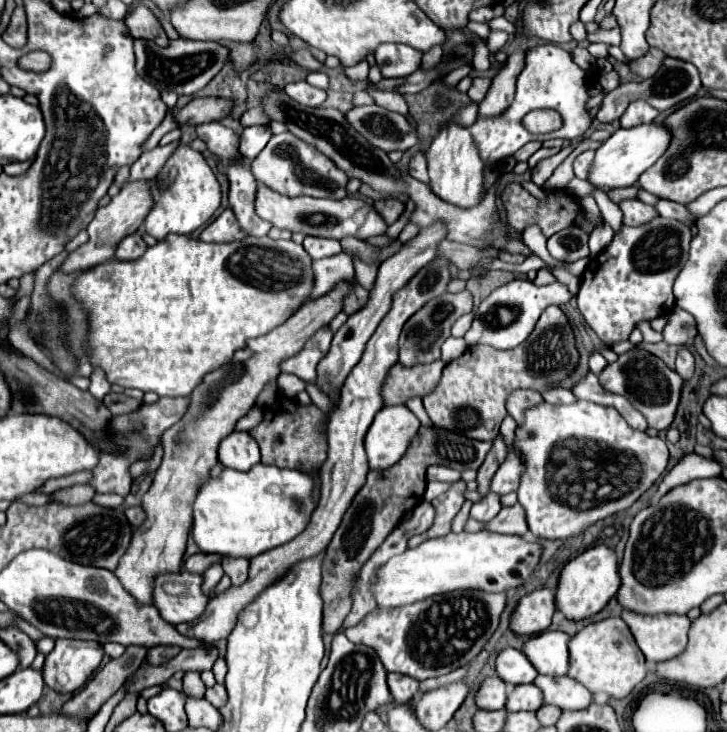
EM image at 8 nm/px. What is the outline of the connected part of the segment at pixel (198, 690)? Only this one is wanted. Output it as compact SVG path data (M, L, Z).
M193 671L185 673L185 677L183 677L183 689L185 689L185 693L195 695L195 697L205 695L205 685L203 685L199 673L193 673Z

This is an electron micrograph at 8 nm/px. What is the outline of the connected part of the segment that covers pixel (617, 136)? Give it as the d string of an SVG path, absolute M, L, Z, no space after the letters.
M647 123L647 125L637 125L631 129L617 129L607 141L601 143L601 147L595 153L595 161L589 169L589 183L599 185L599 187L631 187L637 183L639 175L647 171L667 149L667 141L671 141L671 135L667 129L663 129L661 123Z

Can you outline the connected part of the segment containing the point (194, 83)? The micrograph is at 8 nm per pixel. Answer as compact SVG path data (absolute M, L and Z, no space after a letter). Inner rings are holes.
M135 39L137 73L141 79L151 83L159 91L173 91L177 95L193 95L201 91L229 61L229 49L217 41L191 41L191 39L169 39L167 47L159 47L149 39Z

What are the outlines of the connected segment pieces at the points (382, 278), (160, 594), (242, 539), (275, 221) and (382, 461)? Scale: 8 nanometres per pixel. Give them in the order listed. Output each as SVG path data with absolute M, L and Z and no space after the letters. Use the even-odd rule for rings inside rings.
M435 225L435 229L421 229L419 235L413 241L405 243L399 253L395 253L387 261L383 261L383 265L377 271L377 281L375 281L373 289L369 291L369 301L365 303L365 307L361 307L357 313L353 313L345 325L341 325L341 329L333 337L329 353L319 363L317 385L321 389L323 389L323 373L331 373L331 377L335 379L335 385L343 385L349 371L359 363L363 349L365 349L365 343L371 339L371 335L375 333L381 319L389 313L391 303L393 303L393 295L399 289L403 289L407 285L407 281L413 279L415 273L419 273L419 269L423 269L435 257L435 241L441 241L441 239L443 239L443 229L439 229L439 225Z
M183 571L173 577L171 575L159 577L159 581L155 581L155 607L159 609L161 617L165 617L165 621L171 625L191 623L199 619L209 603L209 597L203 593L201 585L203 585L201 575L183 573ZM165 581L183 581L187 585L187 597L173 597L165 593L163 589Z
M263 463L255 465L247 473L223 469L219 477L207 477L197 491L197 497L193 501L191 535L203 553L251 559L259 553L265 553L295 539L307 527L307 521L313 513L313 509L307 509L307 497L311 497L311 477L303 477L303 473L299 473L297 469L269 467ZM295 499L299 499L301 505L297 505ZM303 509L307 509L305 515L301 513Z
M259 185L257 197L255 197L255 213L259 213L261 219L269 221L271 225L279 229L287 229L291 233L303 233L313 237L329 237L329 239L343 239L343 237L357 237L357 239L369 239L375 235L383 235L387 229L387 223L375 213L373 205L355 199L345 197L341 201L333 199L315 199L315 197L285 197L277 191L269 189L267 185Z
M383 407L365 437L365 451L369 469L387 469L403 457L415 429L419 429L419 419L405 407Z

